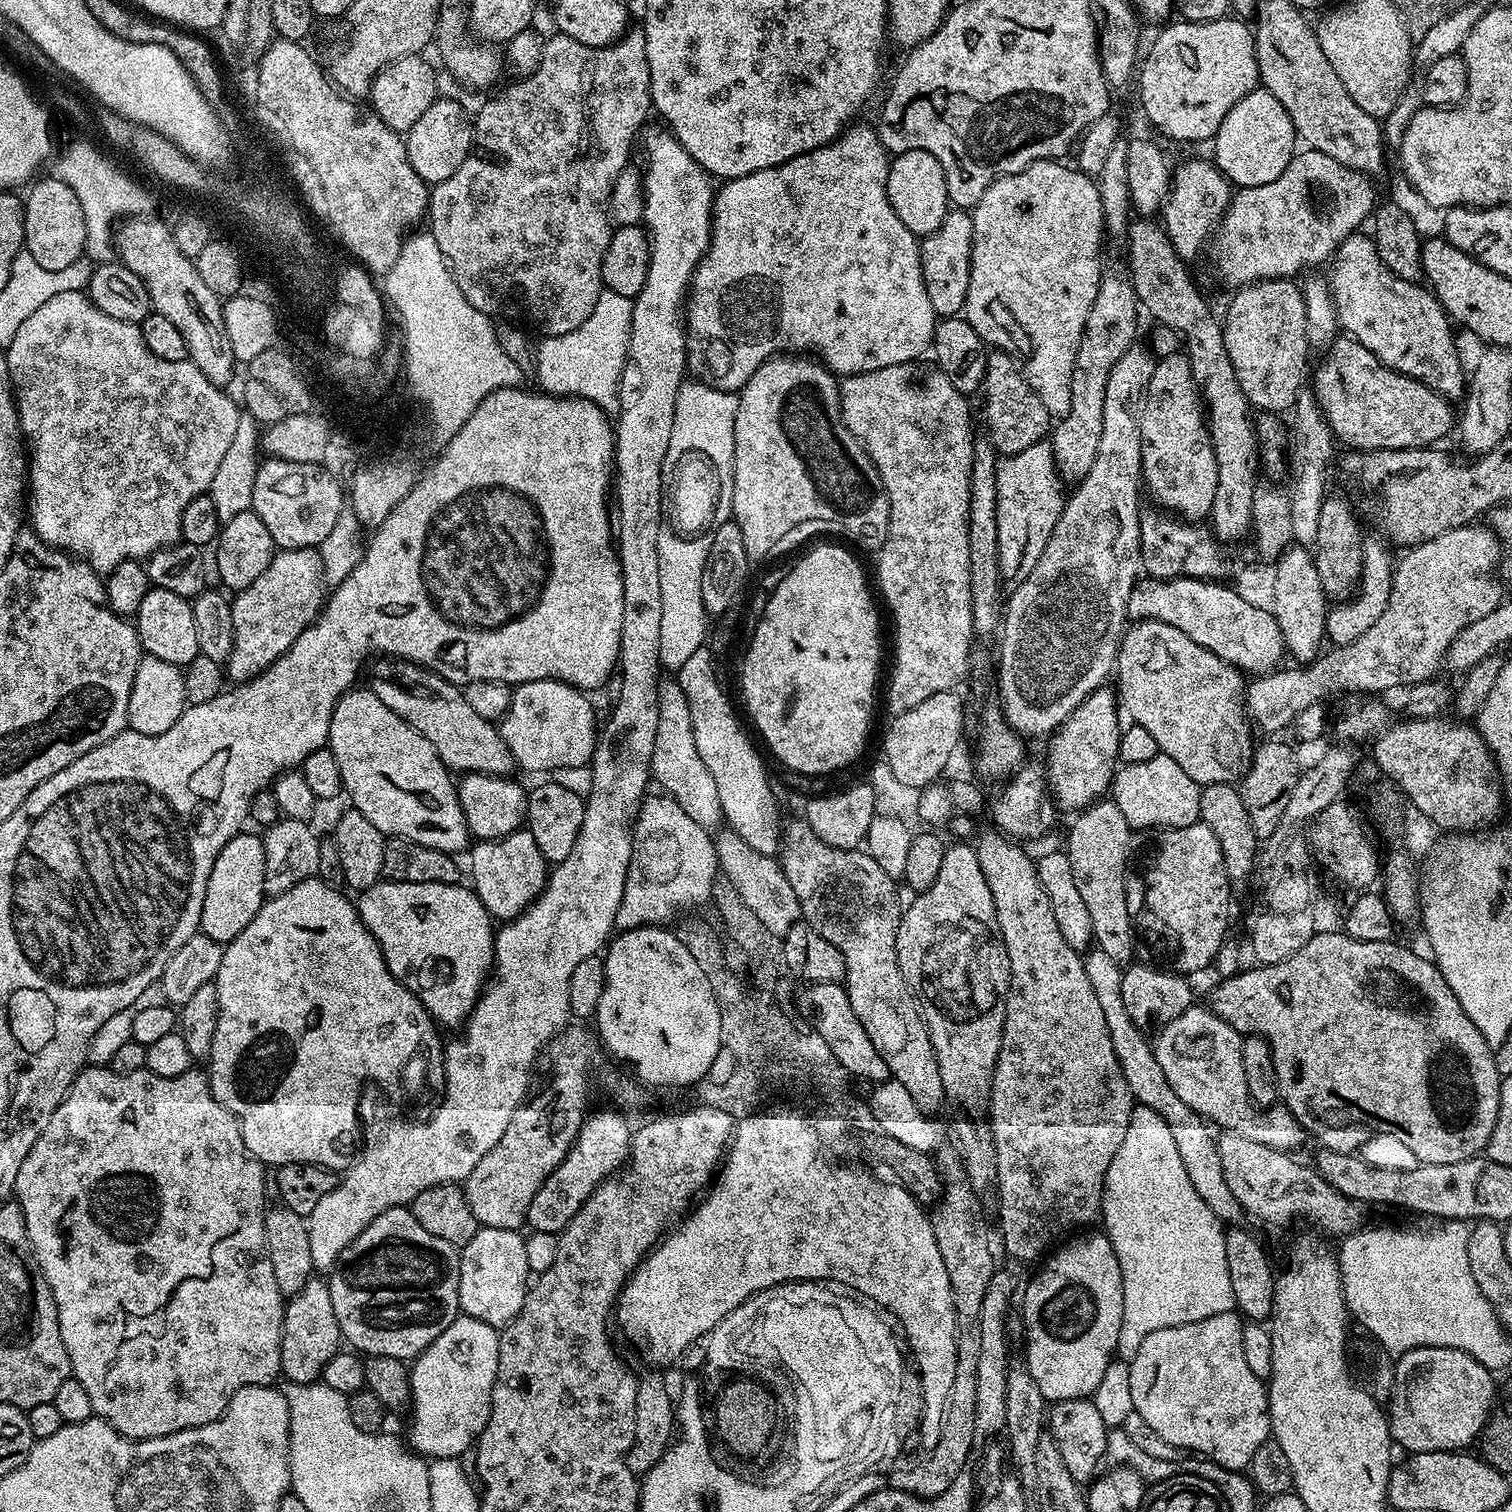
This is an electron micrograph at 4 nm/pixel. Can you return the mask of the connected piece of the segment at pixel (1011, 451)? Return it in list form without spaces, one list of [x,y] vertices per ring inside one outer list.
[[[1000,350],[989,351],[984,371],[984,420],[988,423],[986,436],[997,453],[1006,457],[1018,454],[1026,450],[1026,446],[1034,446],[1045,439],[1050,432],[1050,417],[1046,406],[1042,406],[1042,398],[1038,398],[1038,394],[1034,394],[1034,390],[1029,386],[1021,365],[1016,365],[1016,360],[1010,353],[996,351]]]

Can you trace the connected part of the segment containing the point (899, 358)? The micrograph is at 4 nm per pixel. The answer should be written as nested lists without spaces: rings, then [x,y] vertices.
[[[853,123],[844,129],[839,136],[830,144],[824,145],[822,148],[815,148],[812,152],[807,152],[801,156],[795,156],[793,160],[787,160],[784,164],[779,164],[773,168],[766,170],[758,170],[754,174],[746,174],[737,180],[729,180],[723,185],[724,189],[717,191],[714,196],[712,205],[712,240],[708,243],[708,251],[704,253],[700,259],[700,265],[696,267],[696,271],[692,274],[692,283],[690,285],[690,295],[686,300],[686,343],[688,345],[688,364],[704,368],[707,383],[713,388],[721,388],[724,392],[736,392],[743,388],[746,381],[754,374],[754,370],[758,370],[758,366],[762,366],[766,361],[773,359],[777,354],[784,354],[787,348],[813,348],[816,352],[824,355],[824,360],[828,363],[828,368],[832,372],[837,372],[837,377],[857,376],[860,372],[869,372],[870,370],[882,370],[886,366],[898,366],[899,364],[911,365],[912,360],[916,360],[924,351],[932,348],[932,335],[936,329],[937,315],[934,306],[930,306],[930,294],[926,294],[926,282],[922,276],[920,269],[920,240],[910,230],[906,230],[906,226],[902,226],[902,218],[898,218],[898,214],[894,214],[894,206],[890,206],[888,201],[888,165],[890,163],[890,153],[885,150],[880,141],[879,134],[876,133],[875,127]]]

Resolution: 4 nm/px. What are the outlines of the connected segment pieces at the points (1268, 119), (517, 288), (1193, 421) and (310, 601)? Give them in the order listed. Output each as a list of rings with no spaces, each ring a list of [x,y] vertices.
[[[1262,86],[1246,94],[1232,107],[1230,114],[1222,118],[1222,126],[1218,126],[1214,137],[1216,156],[1214,163],[1237,189],[1266,186],[1266,182],[1274,182],[1282,170],[1292,161],[1298,148],[1296,127],[1286,114],[1286,106],[1274,98]]]
[[[632,26],[625,31],[624,35],[616,41],[615,44],[607,47],[591,48],[586,46],[582,42],[578,42],[574,38],[565,36],[563,34],[552,34],[549,35],[544,42],[544,49],[542,50],[542,62],[538,66],[538,70],[532,73],[531,76],[521,79],[520,84],[516,84],[512,89],[509,90],[505,96],[500,96],[497,100],[488,100],[480,108],[480,113],[474,116],[474,127],[475,127],[475,143],[474,143],[474,154],[468,155],[464,162],[458,167],[458,170],[454,171],[454,174],[450,178],[446,178],[445,181],[437,183],[435,187],[431,189],[428,197],[428,210],[426,213],[427,220],[432,222],[430,225],[431,234],[437,239],[438,247],[448,261],[449,270],[453,274],[453,278],[457,280],[457,284],[462,294],[466,296],[466,300],[470,302],[471,306],[474,306],[475,310],[482,311],[485,315],[491,318],[498,318],[498,316],[509,316],[507,318],[512,322],[522,322],[520,320],[529,320],[538,331],[544,332],[545,337],[550,336],[561,336],[562,334],[570,334],[570,330],[578,330],[578,326],[582,326],[582,322],[586,322],[586,318],[590,318],[590,314],[594,310],[594,302],[598,302],[602,291],[602,281],[600,278],[600,271],[602,270],[602,258],[606,254],[606,246],[610,242],[612,233],[614,231],[613,225],[610,223],[610,213],[608,211],[608,199],[612,193],[612,187],[614,182],[618,178],[618,174],[621,170],[629,167],[630,160],[628,155],[632,152],[632,139],[637,136],[638,133],[645,127],[644,119],[647,118],[648,112],[653,111],[652,107],[652,91],[650,90],[650,70],[648,69],[648,63],[646,62],[646,38],[644,37],[643,27]]]
[[[1187,355],[1163,357],[1143,396],[1144,409],[1138,412],[1143,487],[1152,491],[1161,509],[1188,522],[1203,521],[1203,516],[1205,519],[1212,511],[1214,490],[1218,486],[1218,466],[1202,396],[1192,377]]]
[[[285,548],[277,551],[273,556],[270,566],[250,582],[250,586],[239,589],[231,601],[232,617],[234,618],[234,646],[232,653],[226,661],[226,676],[229,681],[236,684],[246,684],[255,676],[261,674],[278,658],[294,646],[296,639],[316,623],[316,617],[320,615],[326,603],[326,581],[324,579],[324,567],[319,551],[314,548]]]

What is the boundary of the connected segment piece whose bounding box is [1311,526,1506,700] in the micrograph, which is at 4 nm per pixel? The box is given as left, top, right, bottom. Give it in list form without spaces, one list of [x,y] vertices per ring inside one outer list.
[[[1465,526],[1463,528],[1451,528],[1449,532],[1443,532],[1434,537],[1433,540],[1427,540],[1421,544],[1409,547],[1408,552],[1394,568],[1394,575],[1392,578],[1392,597],[1388,599],[1388,605],[1386,610],[1382,612],[1382,618],[1378,618],[1378,622],[1374,622],[1374,626],[1370,626],[1370,630],[1366,630],[1366,634],[1362,634],[1357,640],[1350,644],[1345,644],[1339,649],[1340,652],[1336,656],[1336,660],[1340,663],[1340,668],[1344,672],[1340,672],[1340,668],[1331,660],[1330,657],[1324,656],[1325,654],[1317,655],[1316,659],[1311,661],[1312,672],[1320,672],[1320,676],[1328,676],[1328,688],[1324,688],[1324,680],[1316,680],[1316,696],[1320,697],[1321,700],[1325,698],[1332,698],[1337,695],[1342,688],[1358,688],[1364,692],[1368,692],[1372,688],[1372,684],[1376,684],[1376,688],[1380,692],[1388,692],[1391,688],[1396,688],[1399,684],[1403,686],[1411,686],[1427,681],[1429,677],[1433,675],[1431,673],[1435,670],[1439,664],[1445,663],[1448,655],[1448,648],[1455,640],[1460,639],[1465,632],[1471,628],[1474,622],[1478,622],[1482,618],[1486,618],[1486,614],[1490,614],[1500,604],[1503,604],[1506,599],[1506,593],[1504,588],[1500,585],[1500,580],[1496,577],[1496,568],[1498,572],[1498,565],[1502,560],[1502,540],[1497,533],[1493,532],[1491,527],[1484,526],[1484,528],[1476,528],[1480,526]]]

